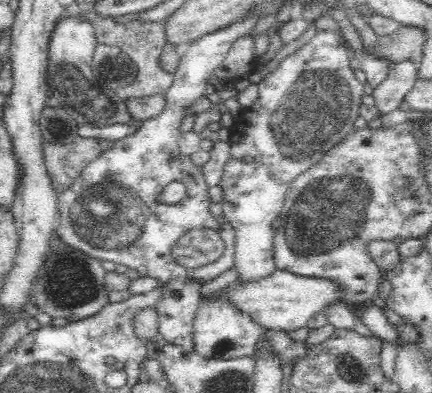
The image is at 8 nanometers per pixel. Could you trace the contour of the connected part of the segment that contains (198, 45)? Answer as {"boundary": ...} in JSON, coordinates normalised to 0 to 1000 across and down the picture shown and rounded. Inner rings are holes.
{"boundary":[[[590,51],[537,59],[528,71],[472,89],[424,120],[398,219],[380,237],[389,270],[370,290],[329,310],[313,338],[269,356],[257,379],[236,384],[229,399],[192,425],[153,483],[132,494],[141,562],[130,588],[155,623],[197,639],[211,654],[262,664],[285,687],[313,684],[324,702],[343,700],[377,718],[400,705],[435,702],[479,720],[542,679],[539,575],[523,570],[514,550],[495,550],[484,537],[491,511],[481,466],[465,427],[419,392],[412,354],[428,272],[470,244],[484,196],[516,160],[535,109],[576,84],[595,56]],[[398,461],[428,468],[428,501],[400,522],[368,514],[363,496]],[[447,578],[505,585],[521,634],[500,672],[440,687],[410,674],[396,651],[396,623]]]}

